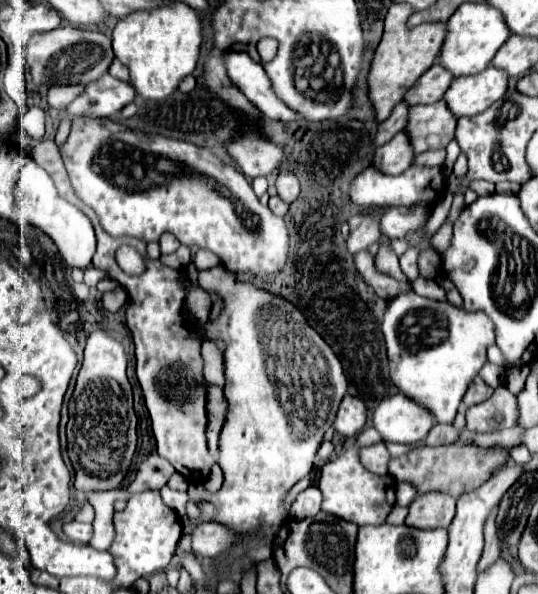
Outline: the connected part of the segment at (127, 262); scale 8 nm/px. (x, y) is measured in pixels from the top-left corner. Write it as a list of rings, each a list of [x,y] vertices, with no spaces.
[[[120,246],[118,250],[118,264],[130,276],[140,276],[146,266],[146,258],[132,246]]]

